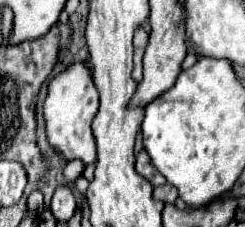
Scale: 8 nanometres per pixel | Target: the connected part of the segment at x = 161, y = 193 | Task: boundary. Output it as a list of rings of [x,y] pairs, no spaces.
[[[165,183],[165,185],[161,185],[161,187],[155,187],[153,197],[159,199],[159,201],[163,201],[163,203],[175,203],[175,199],[177,199],[177,189],[175,189],[173,185]]]

